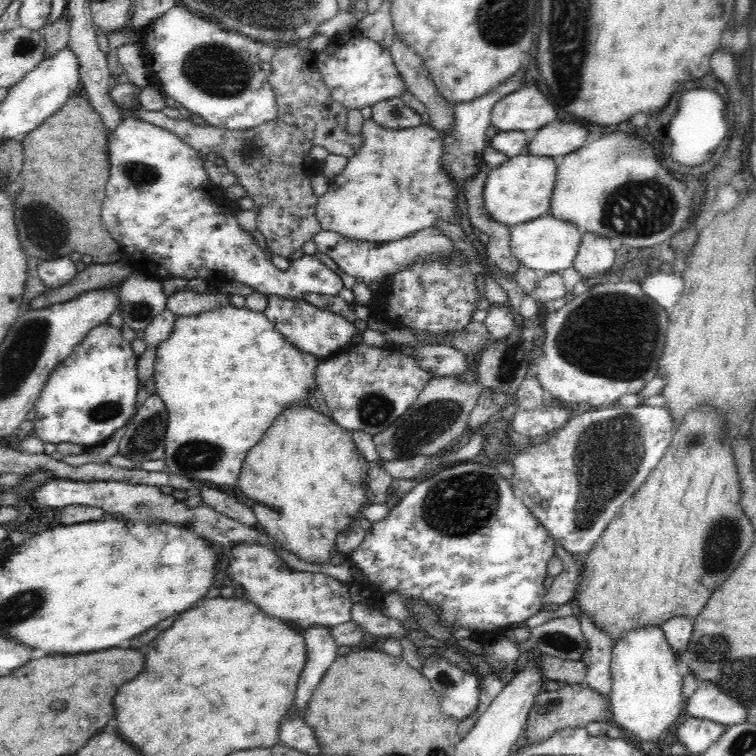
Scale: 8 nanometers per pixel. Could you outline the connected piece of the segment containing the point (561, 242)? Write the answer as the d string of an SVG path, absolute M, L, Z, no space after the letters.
M550 213L536 220L516 224L509 228L511 253L519 264L532 268L539 274L555 273L572 266L576 258L582 234L574 224L554 219Z

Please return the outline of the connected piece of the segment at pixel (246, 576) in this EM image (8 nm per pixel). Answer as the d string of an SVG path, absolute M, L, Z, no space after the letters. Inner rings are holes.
M252 541L240 544L230 554L230 576L236 580L246 596L270 618L280 618L300 628L332 628L347 623L353 602L348 585L324 573L302 574L298 569L289 568L275 553L274 548Z

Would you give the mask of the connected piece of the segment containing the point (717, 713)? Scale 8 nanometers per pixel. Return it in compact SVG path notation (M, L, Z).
M700 682L695 693L689 698L686 711L690 716L708 719L726 727L744 722L748 710L738 702L728 702L730 698L718 694L716 686L708 682Z

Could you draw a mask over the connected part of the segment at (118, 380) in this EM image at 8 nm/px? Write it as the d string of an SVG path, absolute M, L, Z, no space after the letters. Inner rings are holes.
M110 323L96 325L89 330L84 340L77 344L72 352L50 372L38 400L35 402L36 418L30 435L38 435L40 440L60 444L72 442L83 447L94 448L108 440L114 432L130 424L137 413L136 393L138 392L138 364L132 345L122 337L119 326Z

